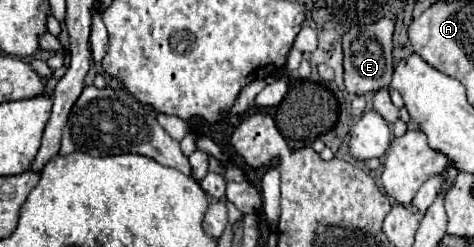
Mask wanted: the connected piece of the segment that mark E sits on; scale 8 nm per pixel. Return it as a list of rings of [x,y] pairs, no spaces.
[[[382,18],[376,24],[350,30],[344,34],[344,86],[350,94],[364,96],[376,92],[378,88],[388,88],[394,64],[392,64],[392,32],[394,22],[390,18]]]

